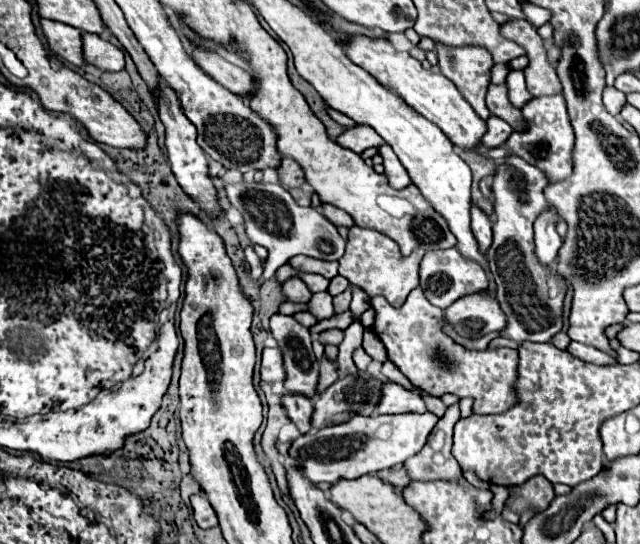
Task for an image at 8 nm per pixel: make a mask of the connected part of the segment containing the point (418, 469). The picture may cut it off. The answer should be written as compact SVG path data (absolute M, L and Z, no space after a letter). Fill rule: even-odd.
M456 402L446 408L446 414L438 420L436 428L428 436L426 446L404 464L410 480L464 480L464 472L450 452L452 428L458 418L460 408Z

